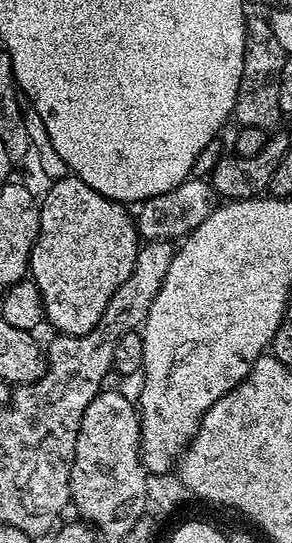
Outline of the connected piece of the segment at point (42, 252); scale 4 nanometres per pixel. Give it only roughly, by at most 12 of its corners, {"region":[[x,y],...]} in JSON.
{"region":[[72,174],[39,200],[28,275],[85,336],[137,261],[132,211]]}

